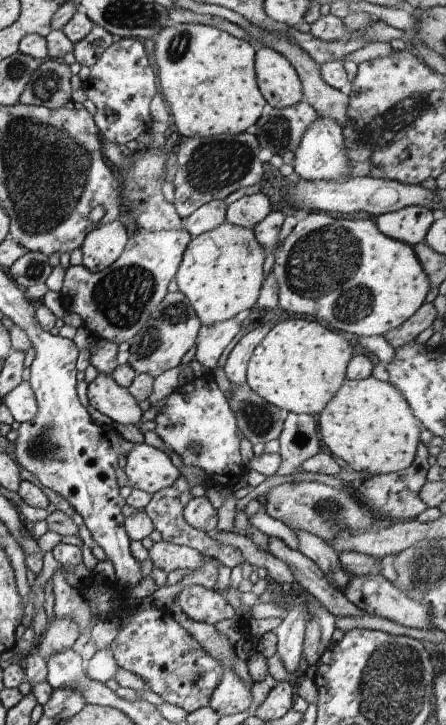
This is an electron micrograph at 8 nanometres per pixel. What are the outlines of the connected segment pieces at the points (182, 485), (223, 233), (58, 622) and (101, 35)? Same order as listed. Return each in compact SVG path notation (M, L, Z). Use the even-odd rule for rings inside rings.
M180 475L180 478L178 478L172 486L169 486L164 490L159 490L156 494L153 494L152 500L150 500L143 511L148 514L148 518L151 518L153 527L160 532L163 541L189 546L190 548L198 550L200 554L216 558L221 564L224 564L224 566L227 566L228 568L238 566L238 564L242 563L244 560L243 556L236 548L218 544L216 540L208 538L208 533L202 532L186 522L183 510L186 503L193 497L192 494L190 494L190 490L192 490L192 485L188 484L188 480L186 480L184 475Z
M224 222L214 230L191 238L175 277L178 290L190 301L196 316L202 322L202 326L210 327L224 320L232 319L239 312L250 310L256 305L265 280L263 275L266 256L266 250L256 240L253 229L234 226L230 222Z
M68 616L52 618L38 639L39 653L46 659L54 656L56 652L71 649L79 636L79 630L78 624Z
M94 24L94 28L88 36L84 36L80 42L73 44L73 54L76 62L79 62L82 66L94 66L104 50L115 40L116 37L112 33L102 26Z

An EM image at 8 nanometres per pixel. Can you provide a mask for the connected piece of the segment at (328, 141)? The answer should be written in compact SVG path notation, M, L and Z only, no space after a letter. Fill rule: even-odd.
M318 116L302 134L298 148L294 150L294 176L300 179L324 179L336 183L345 183L350 179L354 162L344 144L343 127L332 118Z

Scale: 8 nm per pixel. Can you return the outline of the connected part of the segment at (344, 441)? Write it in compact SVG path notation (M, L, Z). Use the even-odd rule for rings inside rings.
M372 375L364 380L348 380L336 391L328 406L316 416L321 440L330 452L342 458L350 468L357 472L369 472L371 475L388 475L408 468L420 444L420 426L404 395L390 381L378 380Z

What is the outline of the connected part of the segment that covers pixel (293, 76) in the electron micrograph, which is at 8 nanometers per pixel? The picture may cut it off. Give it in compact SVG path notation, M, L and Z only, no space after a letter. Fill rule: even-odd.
M257 47L254 68L258 88L271 108L288 108L303 100L302 83L296 69L277 50Z

